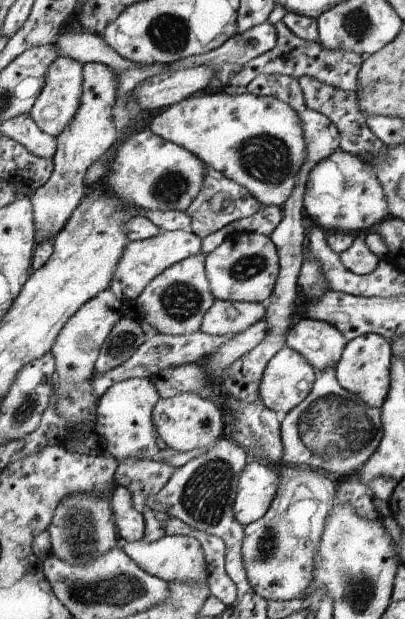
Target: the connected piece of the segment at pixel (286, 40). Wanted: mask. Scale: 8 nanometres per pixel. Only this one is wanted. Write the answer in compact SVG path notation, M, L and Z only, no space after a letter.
M282 19L275 23L275 27L278 31L277 45L271 51L260 55L243 66L243 71L235 79L231 79L231 83L225 89L229 95L247 93L251 81L263 74L291 76L298 80L301 77L313 76L321 79L323 83L329 83L329 85L345 89L345 91L359 91L359 72L366 57L350 51L341 51L341 49L331 51L331 49L325 49L319 41L305 40L291 31Z

